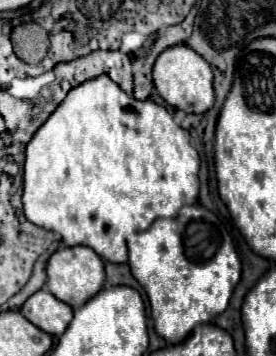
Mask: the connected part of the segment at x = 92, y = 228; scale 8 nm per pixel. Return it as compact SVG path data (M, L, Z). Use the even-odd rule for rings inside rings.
M107 75L89 79L67 93L27 145L23 213L31 223L59 233L69 247L89 245L101 259L125 263L125 239L131 233L147 229L157 217L175 217L183 205L197 201L199 153L189 141L189 131L179 127L165 107L151 99L137 101Z

